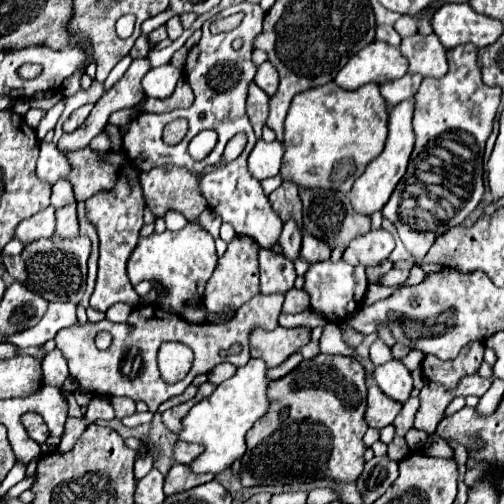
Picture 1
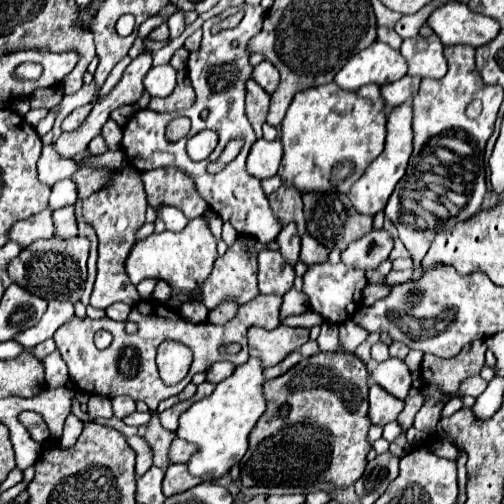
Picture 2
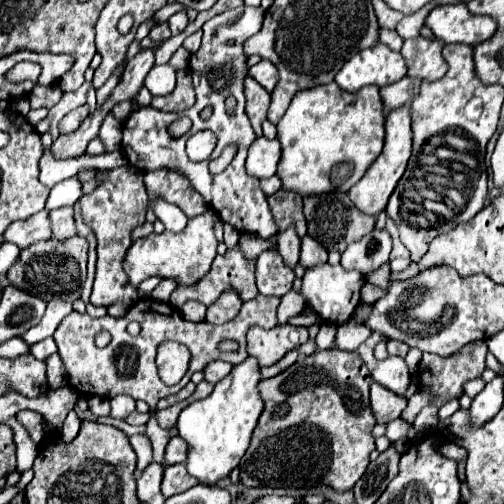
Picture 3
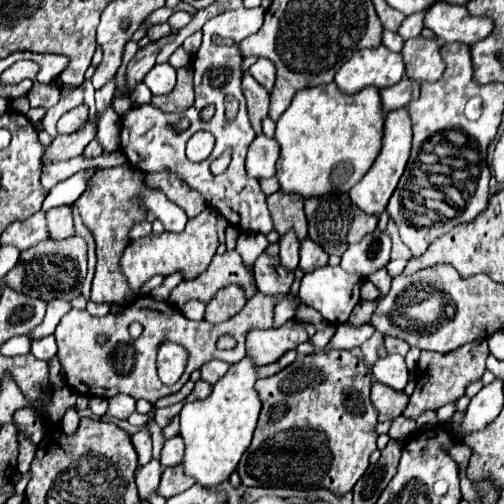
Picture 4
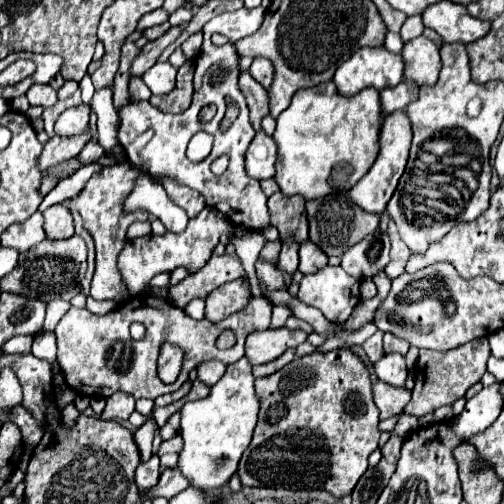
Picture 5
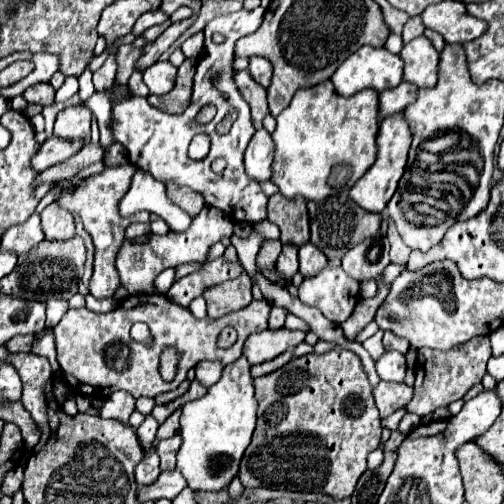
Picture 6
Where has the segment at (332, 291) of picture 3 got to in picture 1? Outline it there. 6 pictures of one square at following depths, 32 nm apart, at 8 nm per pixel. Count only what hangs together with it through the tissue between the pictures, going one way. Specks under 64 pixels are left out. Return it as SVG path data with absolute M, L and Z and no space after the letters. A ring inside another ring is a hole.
M324 260L312 264L306 272L306 284L304 284L304 290L312 298L312 310L322 314L330 322L340 322L348 318L356 308L360 308L366 288L368 288L368 280L364 274L364 266L352 266L344 260L340 262Z

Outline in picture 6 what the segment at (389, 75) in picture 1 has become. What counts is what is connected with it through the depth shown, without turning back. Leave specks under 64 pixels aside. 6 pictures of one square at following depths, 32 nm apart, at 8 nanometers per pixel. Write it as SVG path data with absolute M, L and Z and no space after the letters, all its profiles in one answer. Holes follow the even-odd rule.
M362 46L338 66L336 80L332 74L332 82L340 96L352 96L364 88L382 92L402 82L402 66L404 62L398 54L386 48Z

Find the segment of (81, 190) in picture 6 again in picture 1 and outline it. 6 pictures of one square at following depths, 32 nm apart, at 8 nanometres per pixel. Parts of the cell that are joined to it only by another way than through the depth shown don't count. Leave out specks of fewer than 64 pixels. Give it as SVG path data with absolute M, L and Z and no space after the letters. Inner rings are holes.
M118 178L118 184L112 192L100 192L92 200L86 202L86 216L96 226L100 236L100 262L98 262L98 280L94 294L90 298L90 306L98 312L106 312L112 304L124 302L128 306L138 306L140 296L134 292L132 284L126 276L126 262L132 254L132 250L138 244L140 228L142 228L142 212L144 212L144 198L140 194L140 184L130 186L124 178ZM138 300L138 302L134 302Z

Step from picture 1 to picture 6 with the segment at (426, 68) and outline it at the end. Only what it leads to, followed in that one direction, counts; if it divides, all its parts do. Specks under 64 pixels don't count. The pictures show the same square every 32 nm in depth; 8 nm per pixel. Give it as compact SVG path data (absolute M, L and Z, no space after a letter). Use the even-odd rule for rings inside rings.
M418 36L404 44L400 52L404 60L404 80L416 84L418 88L436 86L440 54L426 36Z

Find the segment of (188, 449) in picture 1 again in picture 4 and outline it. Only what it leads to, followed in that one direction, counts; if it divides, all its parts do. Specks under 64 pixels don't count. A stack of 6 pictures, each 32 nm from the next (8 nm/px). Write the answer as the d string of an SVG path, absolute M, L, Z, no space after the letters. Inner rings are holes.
M180 436L176 438L170 438L166 440L164 444L164 450L162 450L162 466L168 468L168 466L176 466L182 462L182 456L184 456L184 440Z

